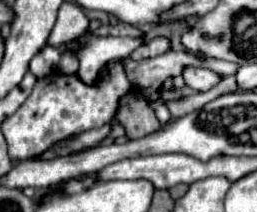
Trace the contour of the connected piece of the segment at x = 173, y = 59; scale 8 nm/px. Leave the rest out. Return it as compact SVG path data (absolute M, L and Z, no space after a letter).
M168 51L160 57L146 59L140 63L128 61L126 73L136 87L150 87L152 85L152 89L160 91L166 77L182 75L182 71L186 67L206 67L206 69L212 69L220 75L236 75L240 65L228 63L222 59L212 59L212 57L198 57L198 55L192 55L190 51Z

